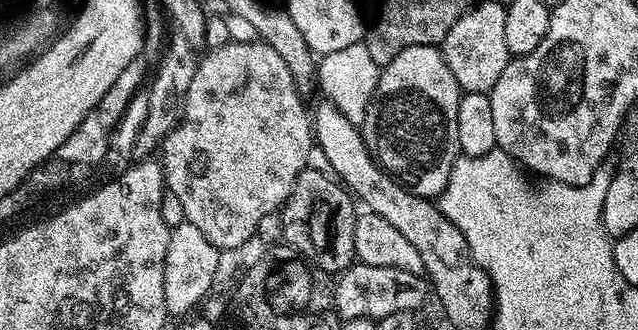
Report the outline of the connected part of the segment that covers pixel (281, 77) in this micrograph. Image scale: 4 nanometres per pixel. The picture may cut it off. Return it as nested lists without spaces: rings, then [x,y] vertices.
[[[231,42],[206,55],[210,56],[199,59],[192,86],[188,86],[181,119],[165,133],[160,163],[169,195],[178,199],[185,223],[196,226],[212,246],[226,250],[253,241],[260,218],[283,207],[297,176],[308,167],[306,159],[316,141],[311,113],[302,105],[304,96],[298,92],[284,58],[272,46]]]

